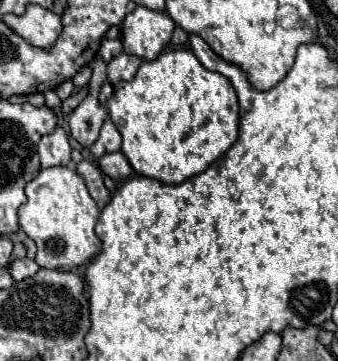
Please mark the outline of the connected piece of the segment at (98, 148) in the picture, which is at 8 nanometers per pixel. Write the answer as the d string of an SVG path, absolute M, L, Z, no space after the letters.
M107 118L103 122L103 128L99 132L99 138L95 140L95 144L91 146L93 148L93 156L103 156L103 154L109 154L109 152L119 152L121 150L121 134L119 130L115 128L115 124Z

